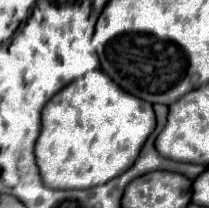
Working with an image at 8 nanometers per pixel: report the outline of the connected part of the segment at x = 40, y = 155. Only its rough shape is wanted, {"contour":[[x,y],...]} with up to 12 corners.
{"contour":[[100,69],[60,89],[34,145],[42,183],[88,189],[136,161],[148,101]]}

